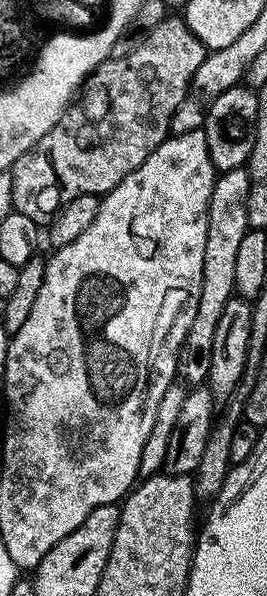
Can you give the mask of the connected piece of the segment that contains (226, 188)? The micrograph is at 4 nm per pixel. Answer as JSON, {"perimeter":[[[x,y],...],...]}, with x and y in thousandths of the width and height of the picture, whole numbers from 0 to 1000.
{"perimeter":[[[921,284],[831,287],[805,300],[805,314],[775,344],[768,443],[753,463],[749,502],[738,503],[738,527],[723,532],[723,544],[712,545],[704,562],[659,599],[667,633],[715,651],[757,648],[775,639],[783,611],[798,599],[798,557],[813,557],[813,544],[828,539],[843,510],[880,493],[888,423],[933,384],[925,337],[936,307],[940,299]]]}

